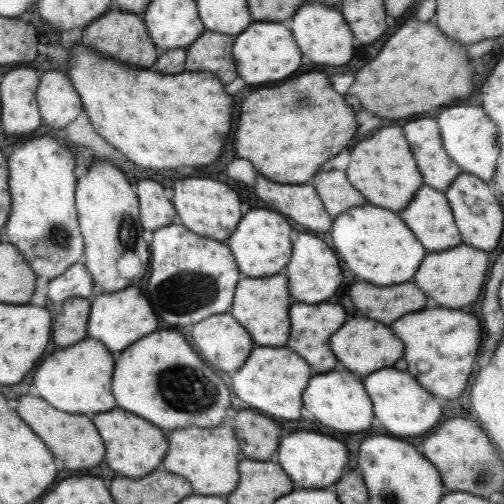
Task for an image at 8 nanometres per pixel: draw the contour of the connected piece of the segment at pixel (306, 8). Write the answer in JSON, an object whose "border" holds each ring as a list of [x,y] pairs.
{"border":[[[305,2],[297,7],[293,14],[291,34],[301,50],[301,54],[313,64],[327,64],[327,66],[341,66],[347,64],[353,56],[353,35],[347,21],[337,10],[331,10],[323,4]]]}

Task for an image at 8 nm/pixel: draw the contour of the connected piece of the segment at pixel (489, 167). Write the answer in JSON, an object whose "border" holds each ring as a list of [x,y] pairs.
{"border":[[[451,106],[437,116],[441,144],[449,159],[459,166],[462,172],[477,176],[490,183],[495,172],[500,152],[497,144],[497,128],[479,106]]]}

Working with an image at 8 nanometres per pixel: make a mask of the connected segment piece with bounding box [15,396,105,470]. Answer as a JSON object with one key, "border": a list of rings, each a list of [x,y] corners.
{"border":[[[21,396],[17,410],[19,418],[47,444],[47,450],[63,462],[63,468],[67,470],[81,470],[81,468],[93,468],[103,460],[103,442],[93,426],[93,422],[79,414],[67,414],[56,408],[51,408],[45,400],[33,398],[33,396]]]}

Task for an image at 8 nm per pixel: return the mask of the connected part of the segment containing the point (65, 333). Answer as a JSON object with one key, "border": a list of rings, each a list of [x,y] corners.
{"border":[[[69,297],[62,302],[61,312],[55,316],[51,338],[57,346],[71,346],[83,340],[87,319],[89,318],[90,302],[86,298]]]}

